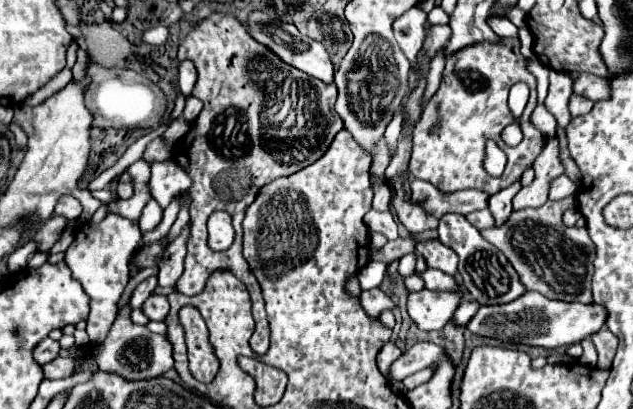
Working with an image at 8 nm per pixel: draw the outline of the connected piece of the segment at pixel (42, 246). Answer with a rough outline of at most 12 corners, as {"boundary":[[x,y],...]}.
{"boundary":[[51,215],[39,221],[33,239],[47,251],[59,239],[67,219]]}

